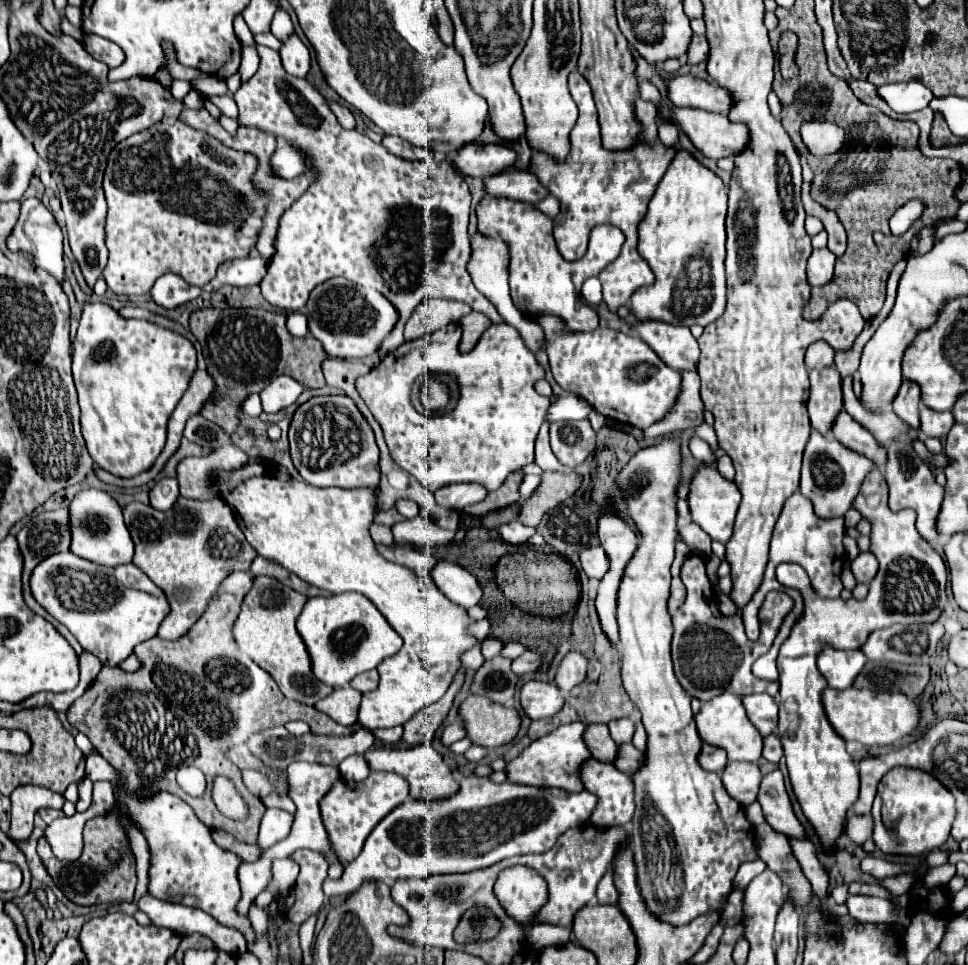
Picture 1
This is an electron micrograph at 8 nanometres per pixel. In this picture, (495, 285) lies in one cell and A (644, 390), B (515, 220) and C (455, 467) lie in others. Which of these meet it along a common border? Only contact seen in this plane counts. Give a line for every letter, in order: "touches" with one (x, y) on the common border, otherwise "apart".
A: touches (541, 327)
B: touches (508, 272)
C: touches (520, 335)

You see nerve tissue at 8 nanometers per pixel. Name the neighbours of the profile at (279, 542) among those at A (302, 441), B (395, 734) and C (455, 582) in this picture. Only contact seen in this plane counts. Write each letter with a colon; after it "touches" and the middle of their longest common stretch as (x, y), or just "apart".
A: touches (337, 486)
B: touches (386, 728)
C: touches (445, 594)

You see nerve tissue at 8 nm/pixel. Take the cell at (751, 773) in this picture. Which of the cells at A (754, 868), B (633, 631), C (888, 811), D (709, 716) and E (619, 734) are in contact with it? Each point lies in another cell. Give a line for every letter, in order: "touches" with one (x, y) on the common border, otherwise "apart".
A: apart
B: touches (728, 793)
C: apart
D: touches (742, 760)
E: apart

